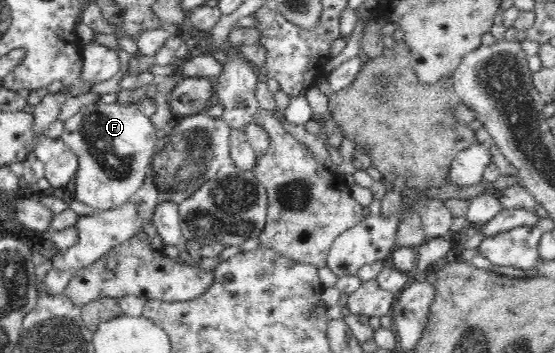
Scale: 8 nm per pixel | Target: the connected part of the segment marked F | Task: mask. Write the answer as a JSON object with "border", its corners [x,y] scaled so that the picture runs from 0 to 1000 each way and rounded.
{"border":[[[182,286],[155,295],[146,312],[115,346],[110,394],[142,445],[142,487],[133,507],[135,558],[142,572],[173,598],[214,589],[247,550],[261,516],[265,482],[272,467],[277,416],[283,405],[281,368],[247,295],[218,297],[211,289],[186,295]]]}

